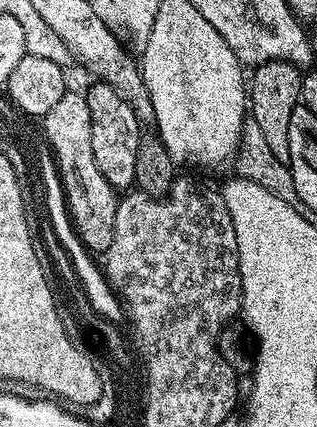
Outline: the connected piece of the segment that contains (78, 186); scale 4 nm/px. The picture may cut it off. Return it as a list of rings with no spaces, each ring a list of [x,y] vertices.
[[[67,91],[43,119],[44,137],[52,149],[56,172],[61,172],[61,185],[65,188],[63,200],[79,239],[93,255],[104,255],[115,236],[115,211],[118,190],[103,179],[103,171],[95,167],[91,152],[91,111],[87,111],[84,92]]]

